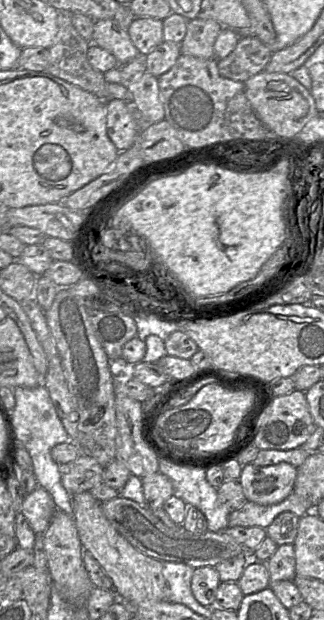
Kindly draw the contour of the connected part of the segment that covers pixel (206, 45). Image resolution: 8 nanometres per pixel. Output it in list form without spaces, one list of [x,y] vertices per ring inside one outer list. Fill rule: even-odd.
[[[192,19],[187,21],[186,35],[180,44],[181,54],[201,59],[213,59],[214,43],[222,25],[213,19]]]

